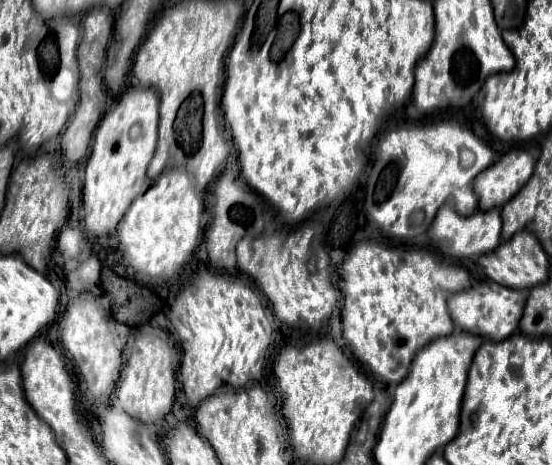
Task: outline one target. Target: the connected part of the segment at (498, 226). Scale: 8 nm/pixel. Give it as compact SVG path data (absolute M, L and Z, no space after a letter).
M440 207L428 235L434 243L434 247L446 255L446 257L470 257L470 255L480 255L494 251L500 243L500 231L502 231L502 219L500 219L500 209L492 211L476 211L472 215L456 215L452 207Z

